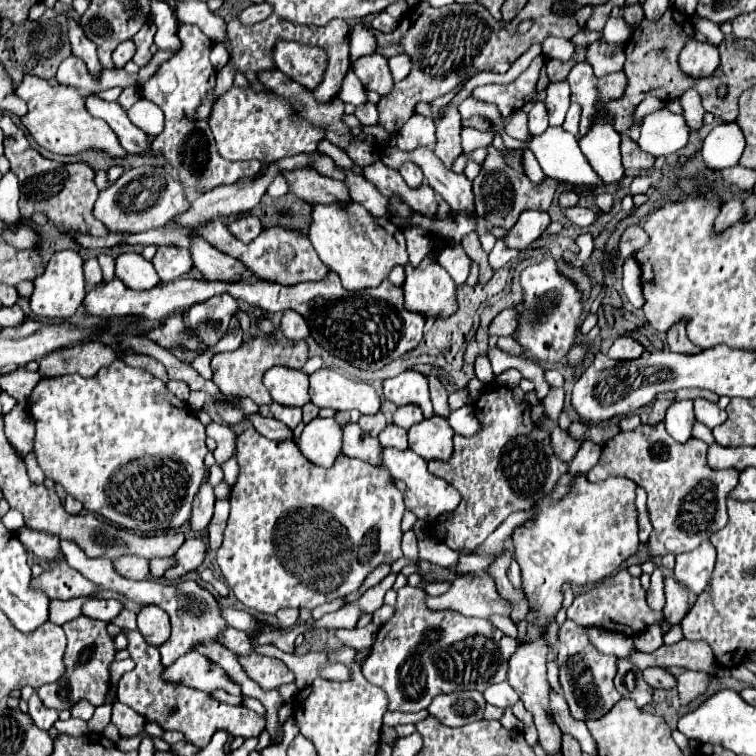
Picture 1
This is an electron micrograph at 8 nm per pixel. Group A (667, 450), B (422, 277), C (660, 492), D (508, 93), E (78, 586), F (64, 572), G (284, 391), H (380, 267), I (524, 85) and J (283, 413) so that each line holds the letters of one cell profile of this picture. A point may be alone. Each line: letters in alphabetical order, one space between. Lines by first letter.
A C
B
D I
E F
G
H
J

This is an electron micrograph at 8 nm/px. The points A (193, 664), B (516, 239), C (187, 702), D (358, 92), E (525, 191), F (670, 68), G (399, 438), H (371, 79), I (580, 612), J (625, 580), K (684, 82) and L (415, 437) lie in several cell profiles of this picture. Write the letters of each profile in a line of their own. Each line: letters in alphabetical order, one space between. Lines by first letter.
A
B
C
D
E
F K
G
H
I J
L

